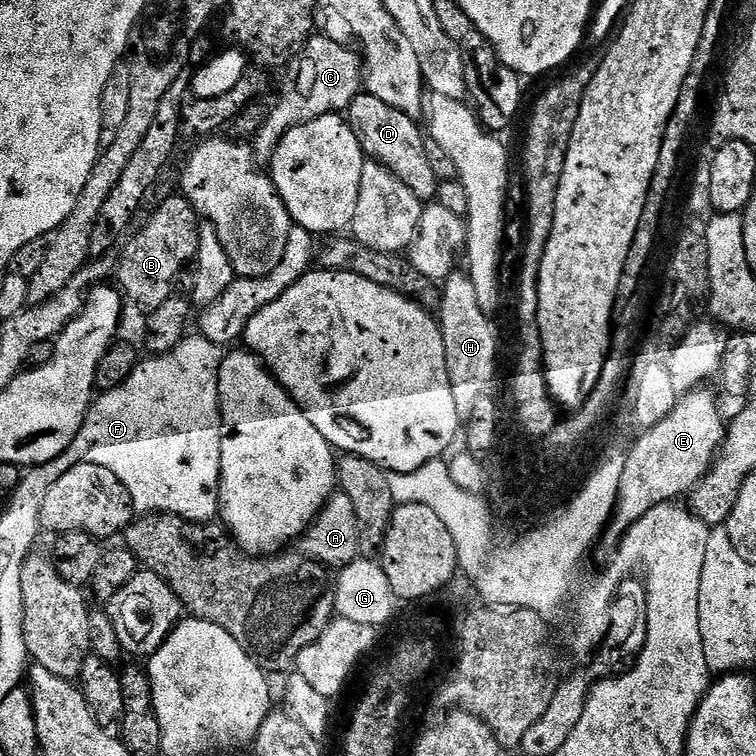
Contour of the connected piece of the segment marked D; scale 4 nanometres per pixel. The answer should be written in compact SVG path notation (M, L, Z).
M369 94L356 96L352 105L347 108L346 116L356 132L356 137L360 139L365 157L384 164L423 202L431 201L437 195L438 175L433 157L424 145L424 136L418 126L420 124L415 119Z

